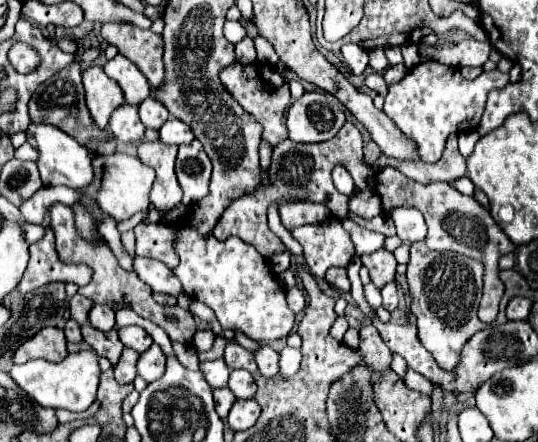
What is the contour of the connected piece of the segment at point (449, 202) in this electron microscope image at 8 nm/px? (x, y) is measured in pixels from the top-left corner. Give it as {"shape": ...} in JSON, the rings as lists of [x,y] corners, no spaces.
{"shape":[[[386,167],[376,173],[376,193],[382,201],[384,213],[390,213],[394,207],[414,207],[418,209],[428,225],[426,245],[434,251],[454,251],[478,259],[484,263],[486,273],[483,277],[482,301],[478,307],[478,317],[484,323],[492,323],[498,315],[498,303],[504,294],[504,283],[500,281],[498,259],[516,247],[492,219],[492,215],[474,199],[456,191],[448,183],[416,183],[402,175],[396,167]]]}

